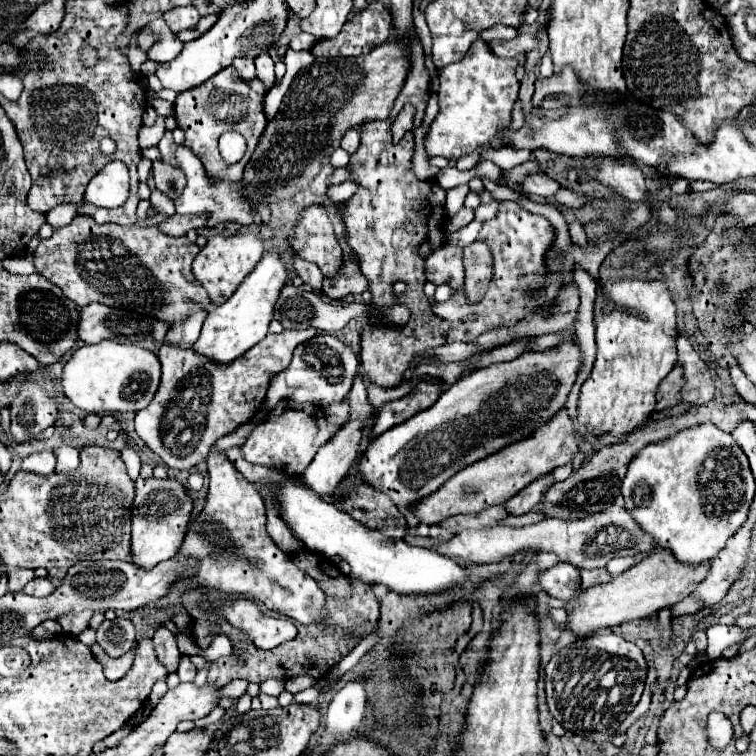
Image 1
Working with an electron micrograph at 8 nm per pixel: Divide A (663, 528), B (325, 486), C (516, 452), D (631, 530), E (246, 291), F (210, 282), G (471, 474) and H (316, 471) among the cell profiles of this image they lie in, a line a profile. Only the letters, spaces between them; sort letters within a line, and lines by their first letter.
A
B H
C G
D
E
F

